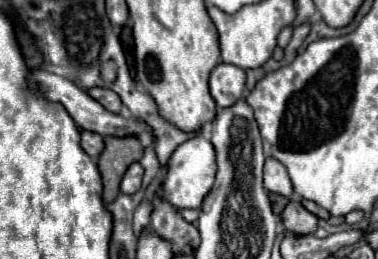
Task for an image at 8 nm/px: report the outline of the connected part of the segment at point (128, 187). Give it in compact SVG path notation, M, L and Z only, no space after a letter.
M131 163L121 179L121 193L135 193L141 187L143 167L139 163Z

